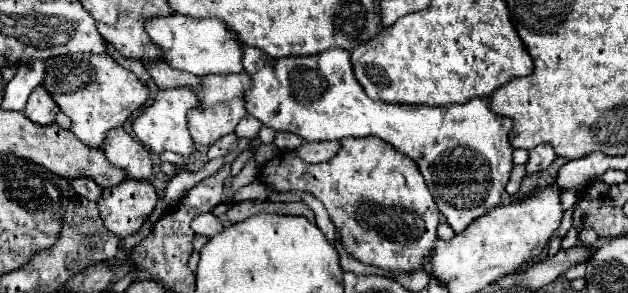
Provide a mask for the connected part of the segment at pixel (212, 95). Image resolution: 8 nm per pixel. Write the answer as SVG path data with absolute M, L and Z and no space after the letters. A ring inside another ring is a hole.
M245 72L223 74L223 76L209 74L209 76L203 76L203 86L205 86L205 90L199 94L201 106L197 110L191 110L187 118L189 118L189 132L191 132L191 138L195 140L195 144L211 146L219 138L231 134L235 130L237 122L243 116L247 116L243 94L247 92L247 88L251 88L251 76L247 76Z

